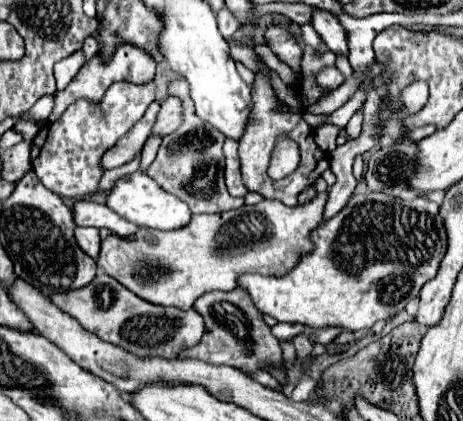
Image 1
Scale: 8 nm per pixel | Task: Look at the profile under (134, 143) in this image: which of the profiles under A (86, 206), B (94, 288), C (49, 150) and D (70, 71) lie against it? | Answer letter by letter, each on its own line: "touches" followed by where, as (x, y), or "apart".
A: apart
B: apart
C: touches (121, 137)
D: apart

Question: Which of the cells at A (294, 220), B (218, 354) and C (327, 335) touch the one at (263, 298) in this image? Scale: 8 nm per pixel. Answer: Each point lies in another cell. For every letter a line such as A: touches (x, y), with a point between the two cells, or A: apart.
A: touches (291, 269)
B: touches (252, 299)
C: touches (329, 326)

